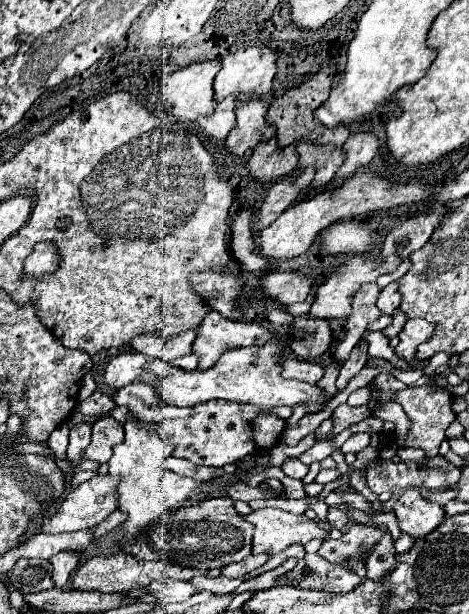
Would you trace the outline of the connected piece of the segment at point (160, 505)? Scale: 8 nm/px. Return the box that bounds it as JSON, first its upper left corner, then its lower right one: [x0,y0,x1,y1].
[109,421,269,541]

